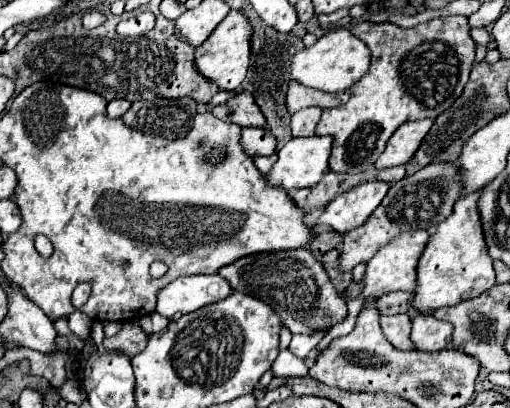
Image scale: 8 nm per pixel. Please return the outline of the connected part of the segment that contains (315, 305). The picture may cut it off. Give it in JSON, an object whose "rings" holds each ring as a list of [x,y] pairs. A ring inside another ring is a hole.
{"rings":[[[308,249],[248,255],[222,267],[218,273],[232,285],[232,289],[268,303],[280,315],[282,323],[290,329],[292,335],[328,331],[348,315],[346,301],[336,293],[334,285],[328,279],[328,273]]]}

